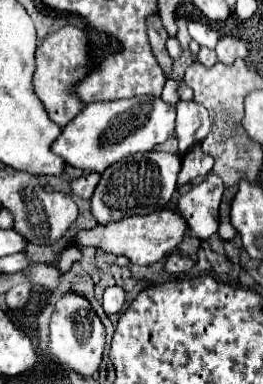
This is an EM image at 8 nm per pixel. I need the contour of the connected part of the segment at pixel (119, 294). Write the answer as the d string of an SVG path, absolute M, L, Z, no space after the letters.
M111 285L105 289L103 293L103 309L107 315L113 315L117 311L121 311L121 305L125 301L125 291L119 285Z

